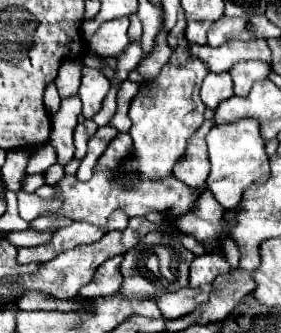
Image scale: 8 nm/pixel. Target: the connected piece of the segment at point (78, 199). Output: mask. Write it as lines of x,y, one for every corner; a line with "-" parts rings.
117,134
117,138
111,140
111,144
107,146
107,150
103,152
103,156
97,160
97,166
95,166
95,172
93,172
93,178
89,182
81,182
73,175
65,175
53,188
55,188
55,196
57,200
61,200
61,208
53,214
43,214
39,218
35,218
31,222
31,228
37,230
37,232
45,232
45,230
51,230
53,222
61,216
69,218
69,220
77,220
77,222
89,222
89,224
95,224
95,226
105,226
109,216
115,212
115,210
121,210
125,212
129,218
131,216
145,216
147,212
151,210
157,210
157,212
165,212
167,216
179,216
183,212
187,212
189,208
193,208
195,204
195,198
197,194
201,192
199,190
193,190
189,186
185,186
183,182
179,182
177,178
169,176
167,180
163,182
141,182
137,184
133,190
123,190
121,182
117,184
117,180
109,180
113,168
117,168
119,160
123,160
131,150
131,136
129,134

